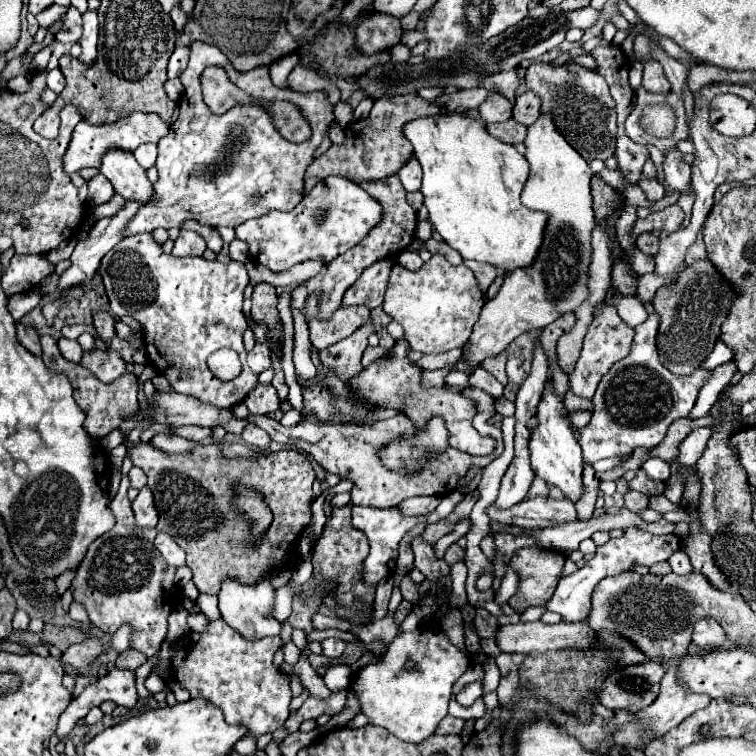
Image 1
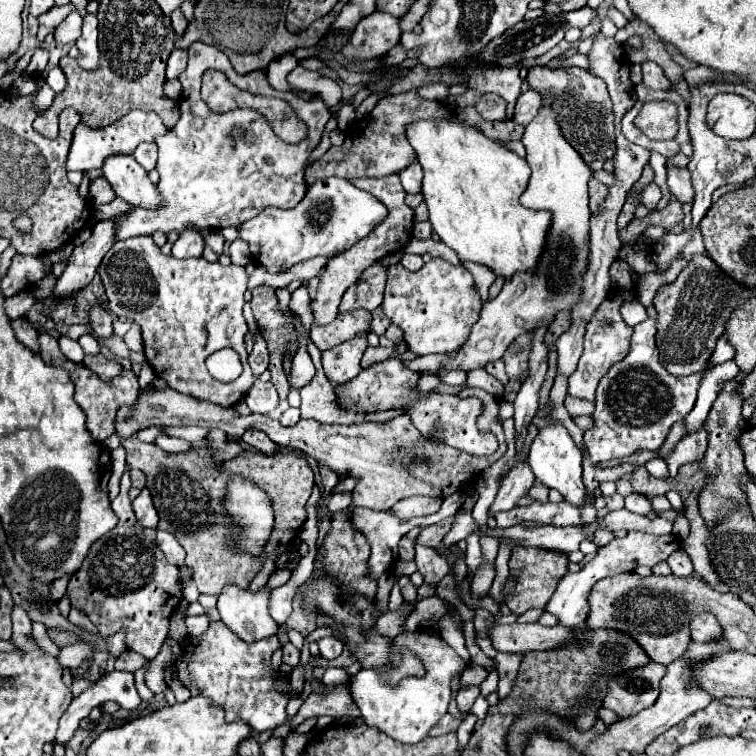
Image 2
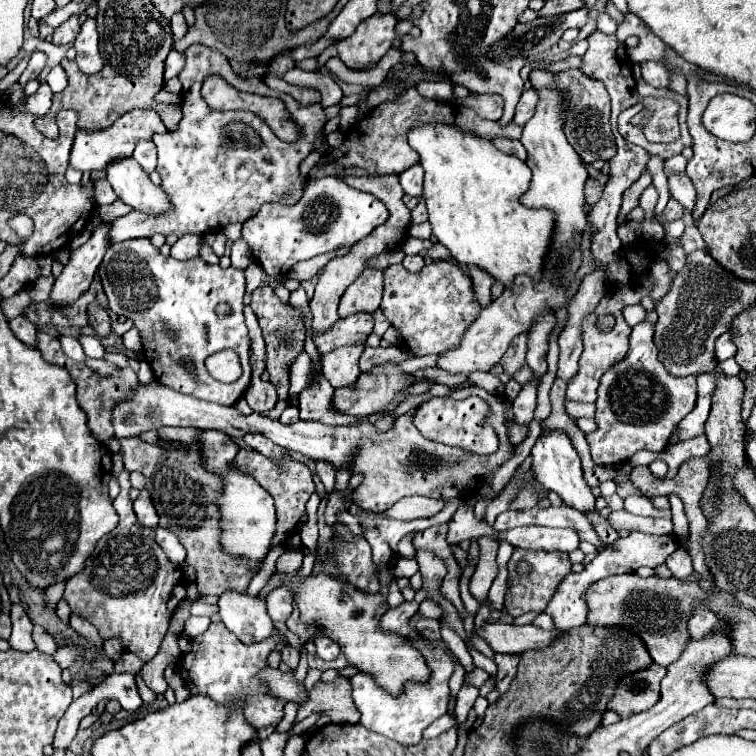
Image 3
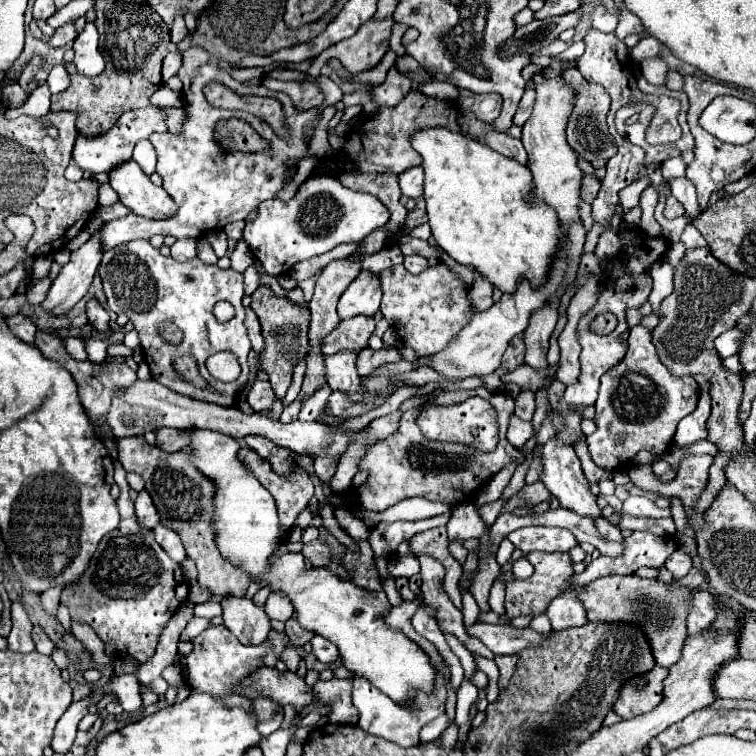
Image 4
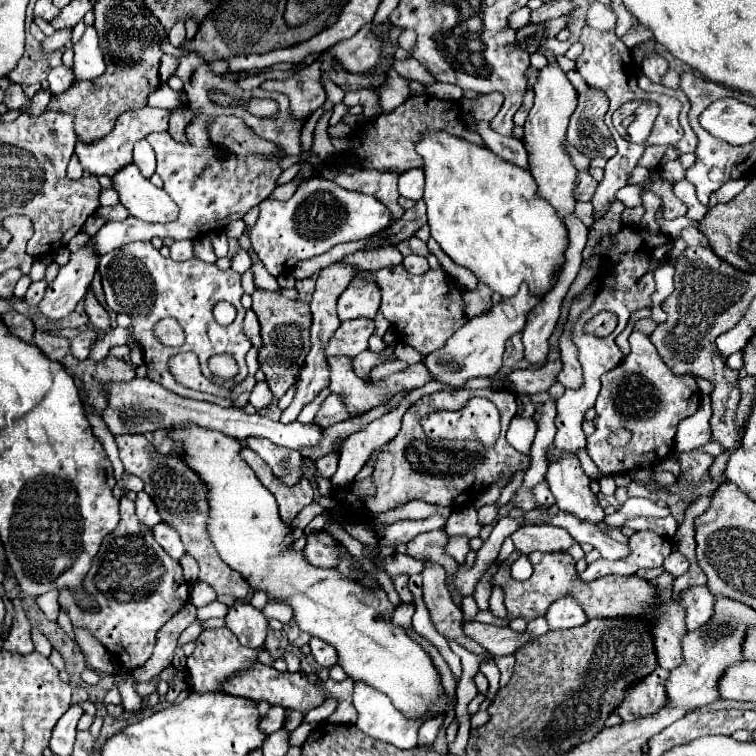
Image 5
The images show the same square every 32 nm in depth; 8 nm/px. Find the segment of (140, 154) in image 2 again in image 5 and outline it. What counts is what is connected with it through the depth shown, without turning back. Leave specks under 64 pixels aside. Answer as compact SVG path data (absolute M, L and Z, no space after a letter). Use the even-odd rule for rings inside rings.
M136 142L134 144L134 164L142 170L142 174L146 178L150 178L154 174L156 156L154 156L154 150L148 142Z

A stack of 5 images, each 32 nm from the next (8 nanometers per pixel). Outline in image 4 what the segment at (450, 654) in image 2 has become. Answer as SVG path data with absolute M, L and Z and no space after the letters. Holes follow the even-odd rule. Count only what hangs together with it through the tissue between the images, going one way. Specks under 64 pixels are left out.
M442 660L442 666L434 666L436 670L436 678L434 678L434 690L432 692L414 692L410 700L406 700L406 704L396 704L392 702L390 696L384 696L384 692L376 690L376 686L368 684L368 680L364 678L358 678L354 676L352 682L354 682L354 692L352 692L352 698L354 698L354 706L358 708L360 712L360 720L358 724L374 734L374 736L382 736L386 740L392 740L404 748L408 746L416 746L420 744L420 730L432 722L434 718L438 718L440 714L446 712L446 674L450 672L450 666L446 660Z

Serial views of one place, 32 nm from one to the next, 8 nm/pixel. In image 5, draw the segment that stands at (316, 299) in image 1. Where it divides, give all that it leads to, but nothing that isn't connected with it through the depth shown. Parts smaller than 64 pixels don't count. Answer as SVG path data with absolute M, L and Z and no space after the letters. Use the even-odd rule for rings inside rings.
M356 318L346 320L338 326L338 330L332 334L332 340L328 342L326 356L358 356L362 350L368 348L368 338L374 332L374 320L368 318Z

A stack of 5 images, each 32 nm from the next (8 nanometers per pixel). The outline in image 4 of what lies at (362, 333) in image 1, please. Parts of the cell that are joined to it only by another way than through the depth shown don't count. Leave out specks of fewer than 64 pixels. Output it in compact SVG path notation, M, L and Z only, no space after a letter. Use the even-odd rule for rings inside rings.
M336 352L324 360L326 364L326 380L332 390L344 390L350 394L354 402L362 400L360 376L356 370L358 352Z

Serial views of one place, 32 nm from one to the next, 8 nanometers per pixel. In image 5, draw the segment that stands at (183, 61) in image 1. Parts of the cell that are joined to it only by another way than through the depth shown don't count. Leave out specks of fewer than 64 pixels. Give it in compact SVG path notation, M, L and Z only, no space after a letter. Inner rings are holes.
M164 54L162 56L162 62L160 62L160 80L162 82L168 82L168 78L178 70L178 66L180 66L180 56L176 56L176 54Z

